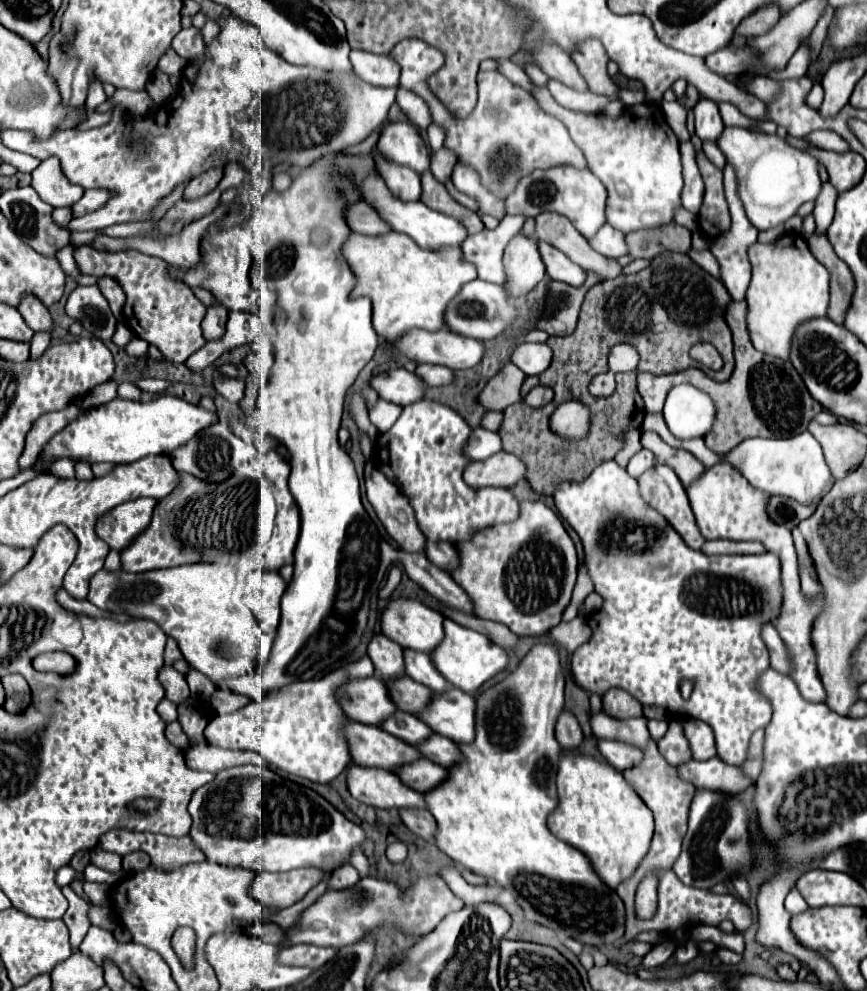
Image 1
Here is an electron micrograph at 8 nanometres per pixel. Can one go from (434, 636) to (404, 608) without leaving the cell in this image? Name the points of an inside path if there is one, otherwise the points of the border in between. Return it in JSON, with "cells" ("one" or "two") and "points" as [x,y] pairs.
{"cells":"one","points":[[426,630]]}

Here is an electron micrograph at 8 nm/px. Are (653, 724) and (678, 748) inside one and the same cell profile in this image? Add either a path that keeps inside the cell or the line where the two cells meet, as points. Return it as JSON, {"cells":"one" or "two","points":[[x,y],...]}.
{"cells":"two","points":[[656,742],[658,741],[658,739],[664,737],[664,735],[668,732],[670,719]]}

